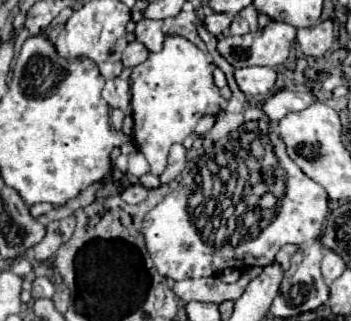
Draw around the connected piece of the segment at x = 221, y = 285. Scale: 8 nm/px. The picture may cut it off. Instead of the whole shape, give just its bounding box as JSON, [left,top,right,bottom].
[174,267,262,305]

